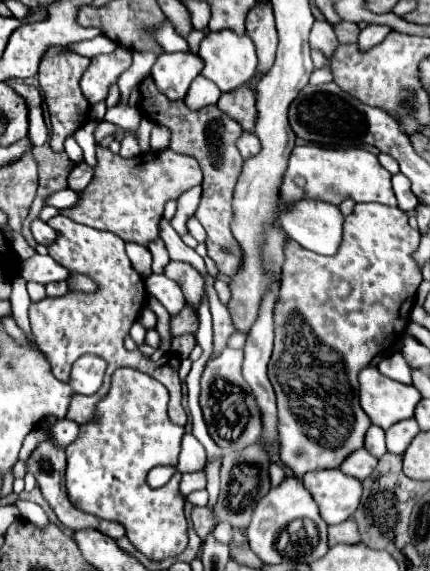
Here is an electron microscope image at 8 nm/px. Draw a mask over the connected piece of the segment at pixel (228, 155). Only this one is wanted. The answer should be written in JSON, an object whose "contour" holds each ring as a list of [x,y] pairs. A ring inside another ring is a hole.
{"contour":[[[151,78],[141,82],[141,94],[143,102],[139,106],[139,112],[147,116],[149,120],[163,124],[171,128],[171,150],[179,154],[193,156],[203,172],[203,182],[201,182],[201,202],[195,212],[197,220],[203,224],[207,232],[207,256],[215,260],[215,264],[227,264],[227,276],[235,276],[243,264],[243,250],[239,242],[235,240],[231,232],[231,222],[233,222],[233,190],[237,184],[237,178],[243,168],[243,158],[235,148],[237,136],[243,132],[235,120],[229,116],[223,116],[217,106],[203,108],[203,110],[189,110],[183,100],[167,100],[161,92],[157,92],[155,84]],[[179,142],[179,148],[177,148]]]}

